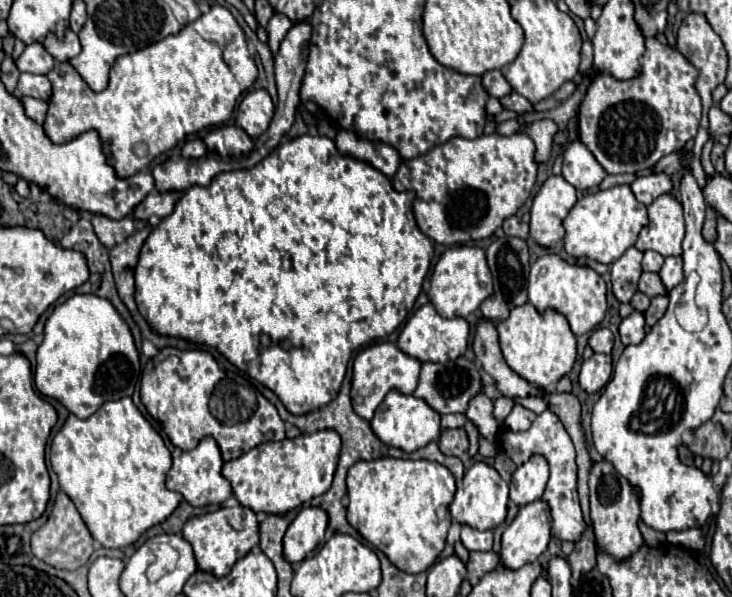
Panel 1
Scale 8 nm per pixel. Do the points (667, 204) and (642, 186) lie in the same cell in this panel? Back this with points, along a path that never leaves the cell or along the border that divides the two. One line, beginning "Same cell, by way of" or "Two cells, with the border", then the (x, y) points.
Two cells, with the border (647, 207), (649, 206), (649, 204), (651, 204), (651, 202), (653, 202), (653, 200), (655, 200), (655, 198), (658, 198), (661, 194), (671, 193)

